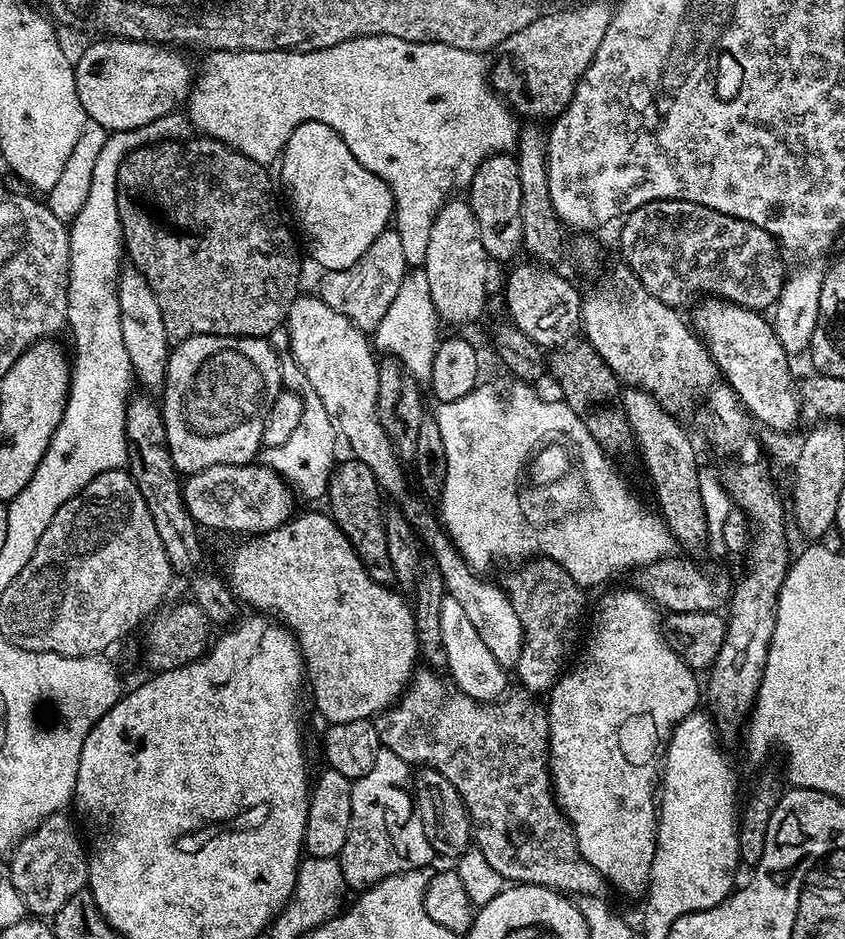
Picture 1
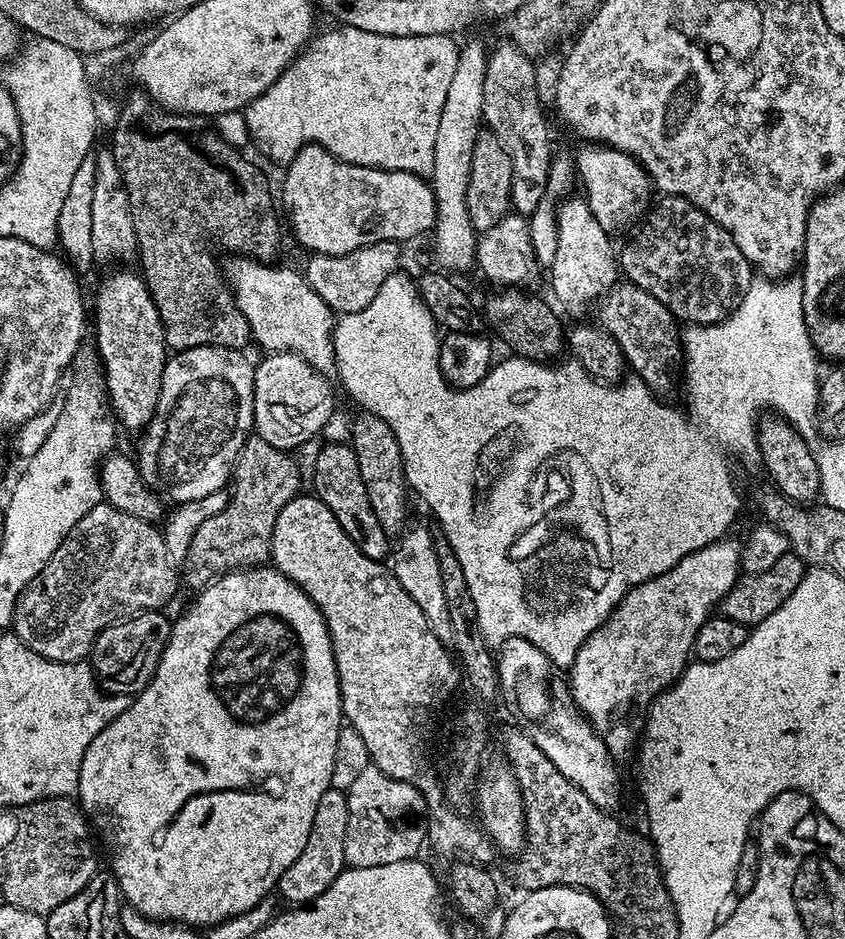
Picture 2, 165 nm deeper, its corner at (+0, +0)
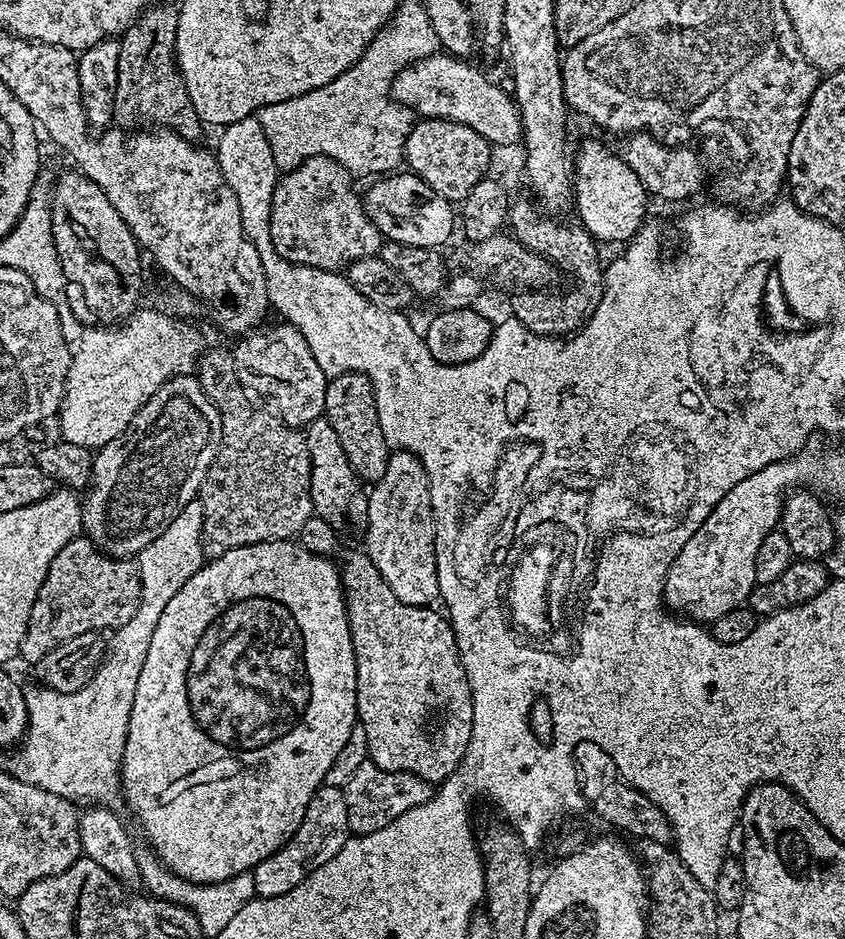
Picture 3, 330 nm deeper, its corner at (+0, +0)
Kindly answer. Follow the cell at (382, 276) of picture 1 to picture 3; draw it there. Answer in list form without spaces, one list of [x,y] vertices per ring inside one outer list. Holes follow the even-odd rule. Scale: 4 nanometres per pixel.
[[[319,156],[304,160],[277,179],[270,206],[272,249],[286,262],[327,272],[347,269],[356,260],[379,253],[382,237],[364,211],[361,193],[352,189],[353,177],[336,160]]]

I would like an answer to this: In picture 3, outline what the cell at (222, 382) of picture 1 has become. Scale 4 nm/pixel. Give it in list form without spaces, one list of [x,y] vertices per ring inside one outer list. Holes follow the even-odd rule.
[[[195,375],[174,376],[165,382],[141,406],[124,430],[110,442],[100,446],[92,464],[90,487],[82,500],[84,523],[82,532],[101,552],[113,558],[136,558],[143,548],[150,546],[162,530],[191,500],[197,499],[206,470],[214,462],[220,449],[222,422],[220,411],[202,390]]]

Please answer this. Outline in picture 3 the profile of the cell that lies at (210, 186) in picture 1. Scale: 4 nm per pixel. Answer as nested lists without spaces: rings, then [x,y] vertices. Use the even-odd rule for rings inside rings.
[[[175,3],[159,4],[145,8],[119,37],[118,82],[112,119],[124,130],[155,126],[196,142],[206,131],[206,125],[194,110],[186,82],[176,67],[176,27],[180,10]]]

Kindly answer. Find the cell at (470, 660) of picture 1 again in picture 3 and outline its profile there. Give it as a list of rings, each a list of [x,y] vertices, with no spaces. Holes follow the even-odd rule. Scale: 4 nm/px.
[[[396,450],[389,455],[386,474],[382,474],[368,492],[368,522],[362,535],[363,551],[367,552],[370,562],[374,562],[398,602],[427,608],[440,600],[436,519],[432,513],[428,475],[414,454]]]

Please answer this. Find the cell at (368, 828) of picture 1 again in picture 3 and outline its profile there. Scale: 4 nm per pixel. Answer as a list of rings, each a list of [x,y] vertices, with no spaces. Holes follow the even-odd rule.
[[[369,759],[364,760],[358,770],[354,770],[354,778],[350,778],[343,790],[348,831],[352,834],[382,830],[382,826],[394,822],[398,814],[406,814],[406,810],[422,806],[422,802],[426,802],[434,794],[433,785],[418,778],[413,772],[387,772]]]

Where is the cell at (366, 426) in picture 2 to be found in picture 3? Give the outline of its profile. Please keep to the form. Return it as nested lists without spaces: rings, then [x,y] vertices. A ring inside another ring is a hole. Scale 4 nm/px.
[[[343,372],[329,379],[323,419],[334,426],[334,431],[342,442],[342,450],[346,450],[346,458],[350,458],[350,466],[354,466],[361,480],[375,482],[382,478],[382,474],[386,474],[390,449],[378,422],[378,406],[367,374]]]

